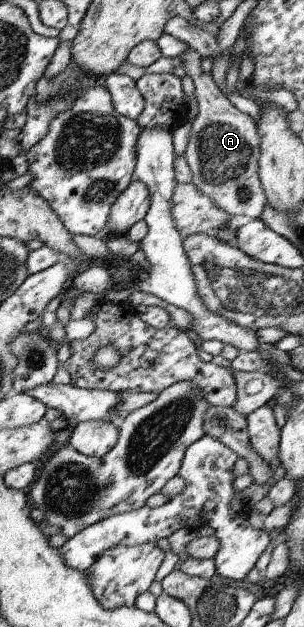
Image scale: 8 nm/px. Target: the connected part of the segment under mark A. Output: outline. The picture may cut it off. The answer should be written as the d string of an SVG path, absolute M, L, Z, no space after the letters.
M186 48L178 60L194 83L194 96L198 102L198 114L192 120L188 144L183 153L184 162L192 174L190 183L206 194L214 206L230 214L230 217L242 215L258 219L266 200L257 174L260 136L254 120L234 108L210 76L202 73L202 56L196 50Z

